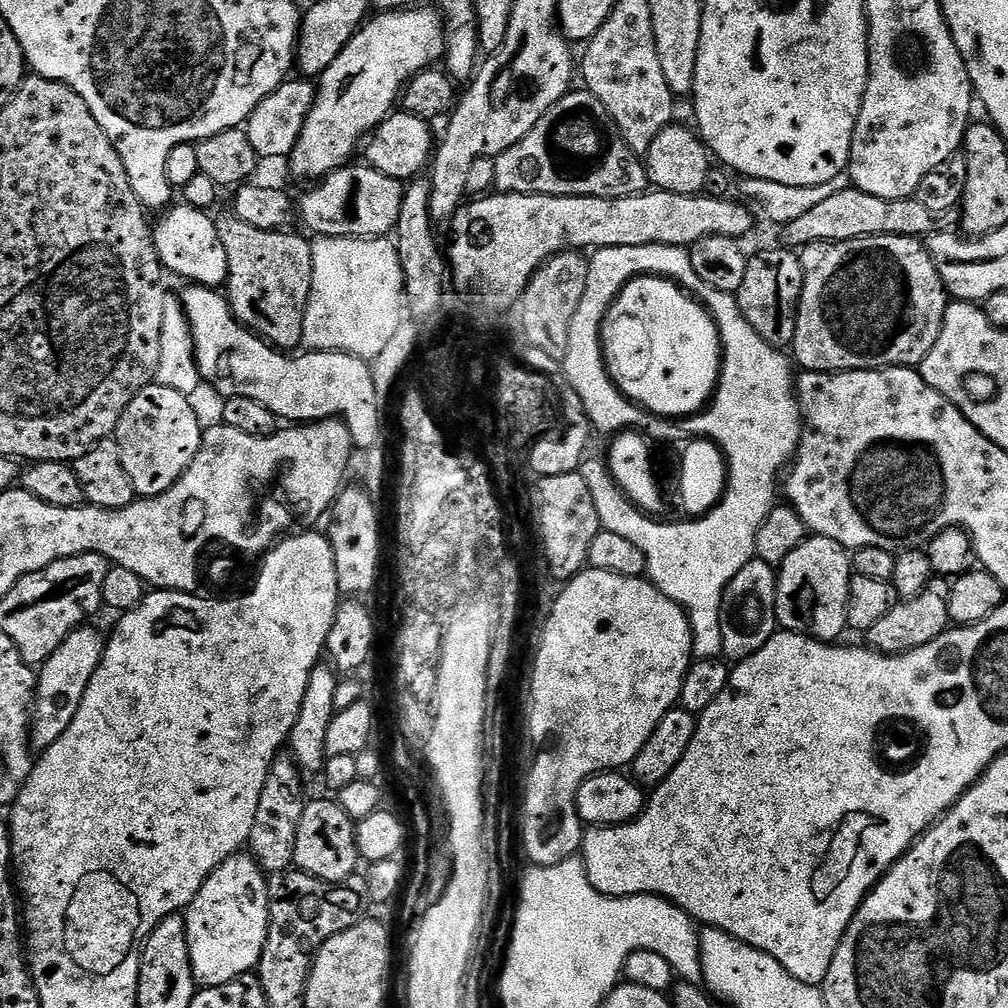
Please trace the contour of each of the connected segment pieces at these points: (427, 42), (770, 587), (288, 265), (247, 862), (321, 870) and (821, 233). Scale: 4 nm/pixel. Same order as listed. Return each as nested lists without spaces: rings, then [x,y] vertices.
[[[413,6],[395,12],[381,11],[376,15],[365,23],[364,27],[356,33],[356,37],[342,50],[342,54],[338,54],[338,58],[334,58],[334,62],[330,62],[328,69],[318,77],[316,101],[312,104],[310,114],[302,126],[302,134],[290,157],[292,172],[300,180],[319,182],[331,172],[337,172],[345,167],[351,161],[348,159],[355,154],[356,147],[359,144],[361,147],[365,137],[371,134],[387,116],[392,115],[408,81],[418,73],[431,69],[435,65],[432,63],[439,56],[441,59],[445,55],[446,24],[435,7]]]
[[[753,558],[726,586],[720,607],[723,655],[729,661],[739,662],[750,658],[778,630],[776,623],[776,578],[778,572],[765,560]]]
[[[235,214],[219,217],[218,227],[222,246],[226,246],[228,278],[226,299],[232,313],[245,328],[256,333],[267,343],[280,350],[301,347],[304,338],[304,311],[308,309],[308,295],[312,289],[312,245],[300,236],[292,236],[291,231],[271,232],[258,230],[242,222]]]
[[[237,854],[226,858],[206,878],[202,890],[188,905],[184,916],[184,925],[188,931],[188,949],[192,973],[201,989],[222,986],[231,980],[251,973],[262,958],[262,950],[268,941],[268,925],[272,923],[272,906],[268,896],[268,880],[264,869],[248,854]]]
[[[335,799],[305,803],[302,820],[298,825],[294,860],[295,867],[300,867],[306,875],[329,880],[332,884],[346,879],[355,870],[356,864],[361,863],[360,851],[356,845],[356,824]]]
[[[851,186],[841,193],[833,194],[818,206],[811,207],[806,214],[790,221],[783,229],[787,243],[793,249],[802,250],[808,244],[827,242],[837,244],[843,240],[857,240],[863,236],[915,236],[927,238],[941,227],[941,217],[926,210],[915,198],[891,200],[874,198],[861,188]]]

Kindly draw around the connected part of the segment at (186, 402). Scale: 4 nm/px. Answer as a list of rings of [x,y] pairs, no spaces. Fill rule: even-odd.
[[[153,382],[133,396],[128,409],[122,414],[114,439],[122,466],[137,497],[157,496],[170,490],[170,486],[174,486],[174,482],[178,482],[180,475],[188,469],[190,462],[194,462],[200,449],[202,423],[192,409],[192,402],[178,390]]]

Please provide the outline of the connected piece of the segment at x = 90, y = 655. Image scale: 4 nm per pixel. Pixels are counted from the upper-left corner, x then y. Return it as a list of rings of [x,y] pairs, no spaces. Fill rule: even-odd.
[[[81,626],[71,632],[54,650],[50,659],[44,661],[38,672],[36,691],[34,693],[34,719],[30,724],[30,744],[33,749],[49,748],[62,734],[66,734],[66,726],[74,722],[74,714],[78,714],[78,706],[82,706],[82,698],[86,694],[86,686],[100,665],[100,657],[104,654],[105,641],[89,626]]]

